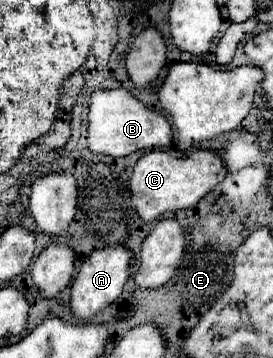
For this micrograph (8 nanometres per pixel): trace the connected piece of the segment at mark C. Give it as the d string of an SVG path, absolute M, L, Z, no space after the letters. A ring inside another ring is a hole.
M150 150L134 166L134 174L130 180L132 206L138 210L144 222L154 222L164 212L176 212L180 208L194 206L216 184L220 184L224 176L224 162L214 150L194 150L192 154L182 158L176 158L166 150Z

